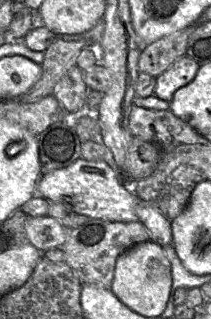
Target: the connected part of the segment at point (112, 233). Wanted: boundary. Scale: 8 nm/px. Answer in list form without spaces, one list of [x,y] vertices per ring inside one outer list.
[[[89,219],[69,230],[60,247],[65,253],[65,263],[71,267],[82,284],[94,283],[111,289],[117,258],[132,246],[149,240],[150,234],[139,220],[118,222]]]

